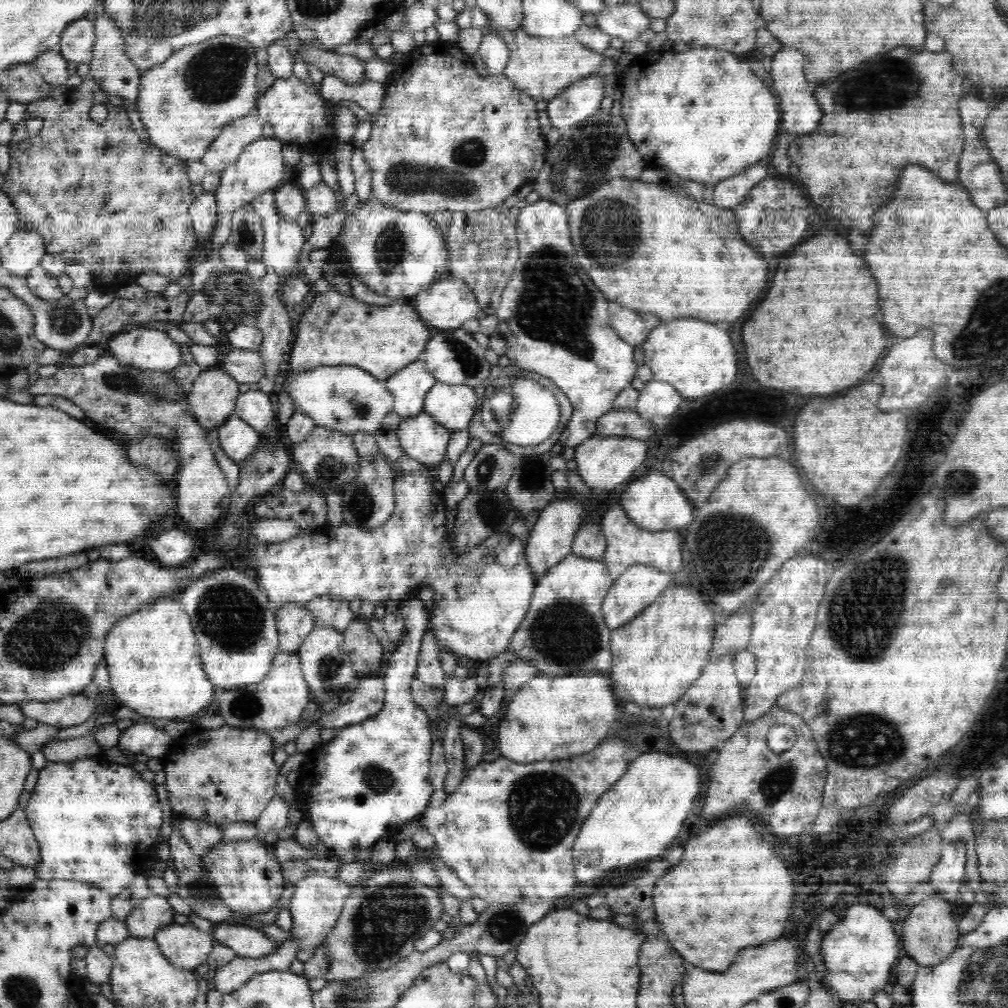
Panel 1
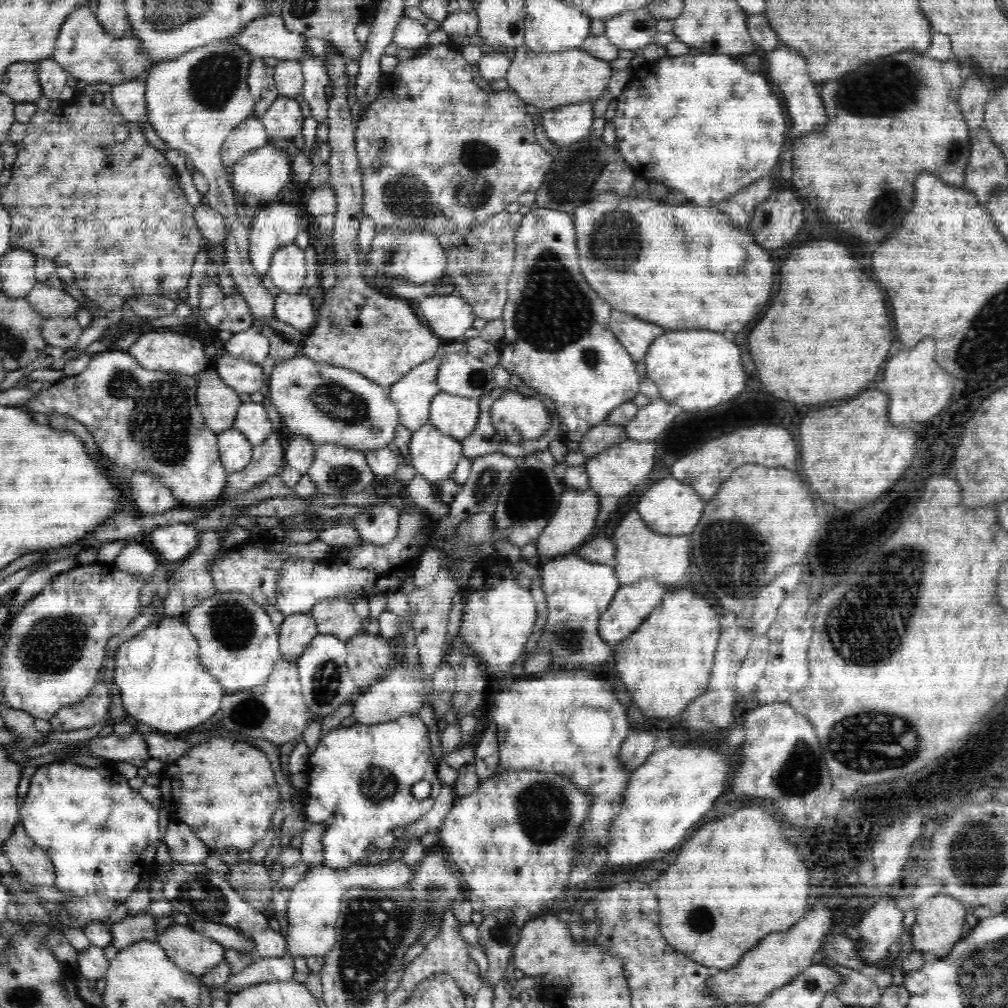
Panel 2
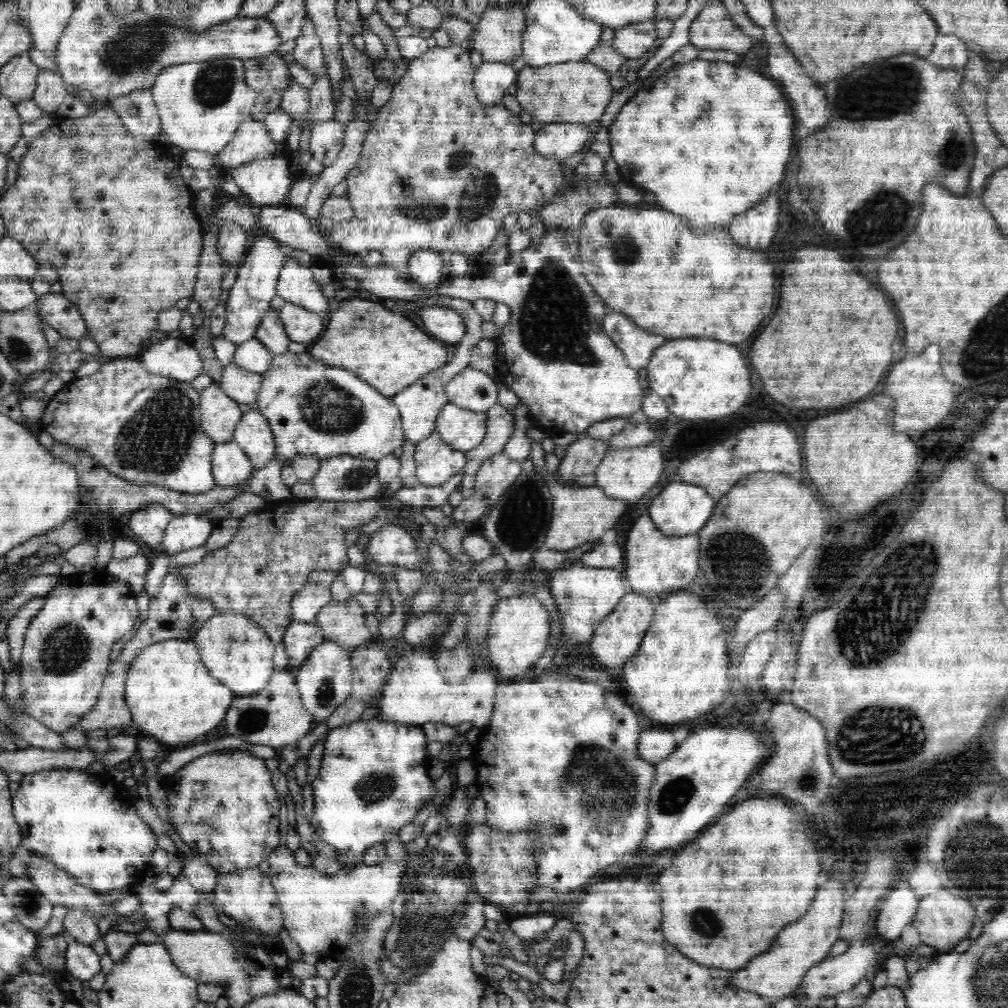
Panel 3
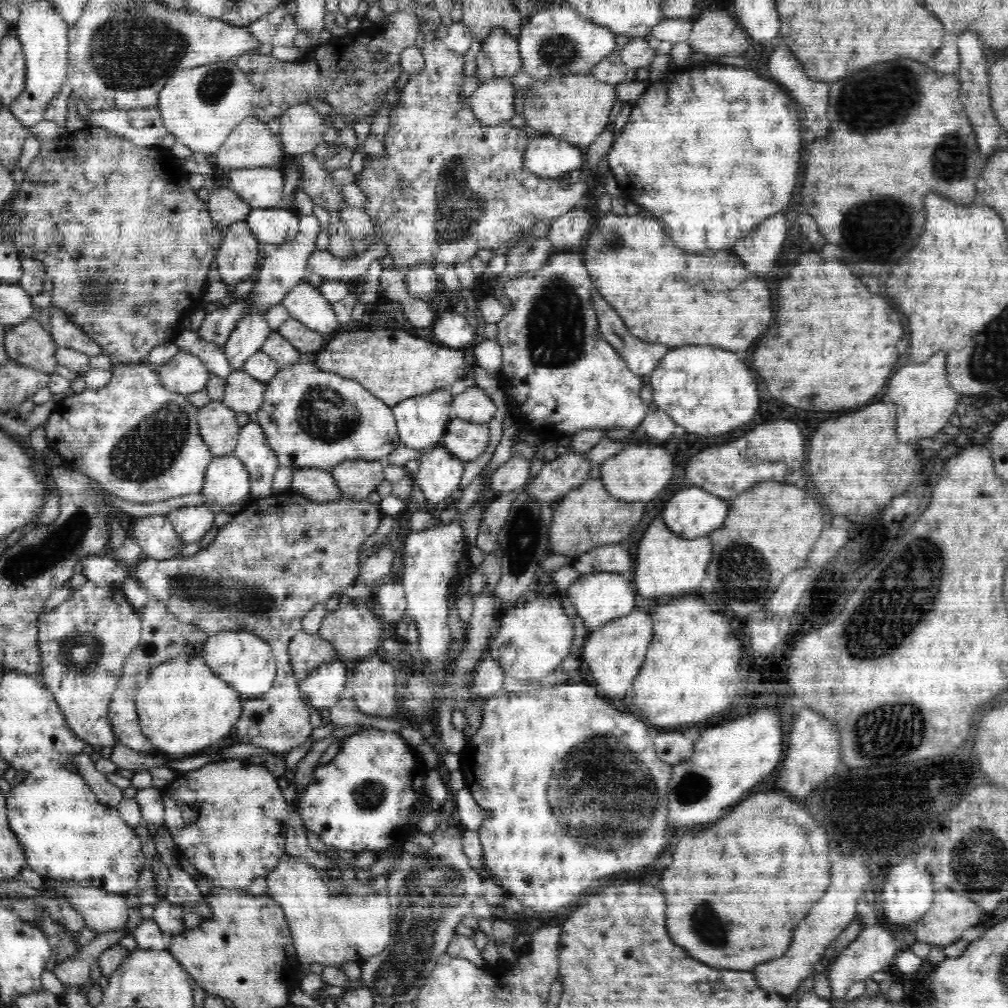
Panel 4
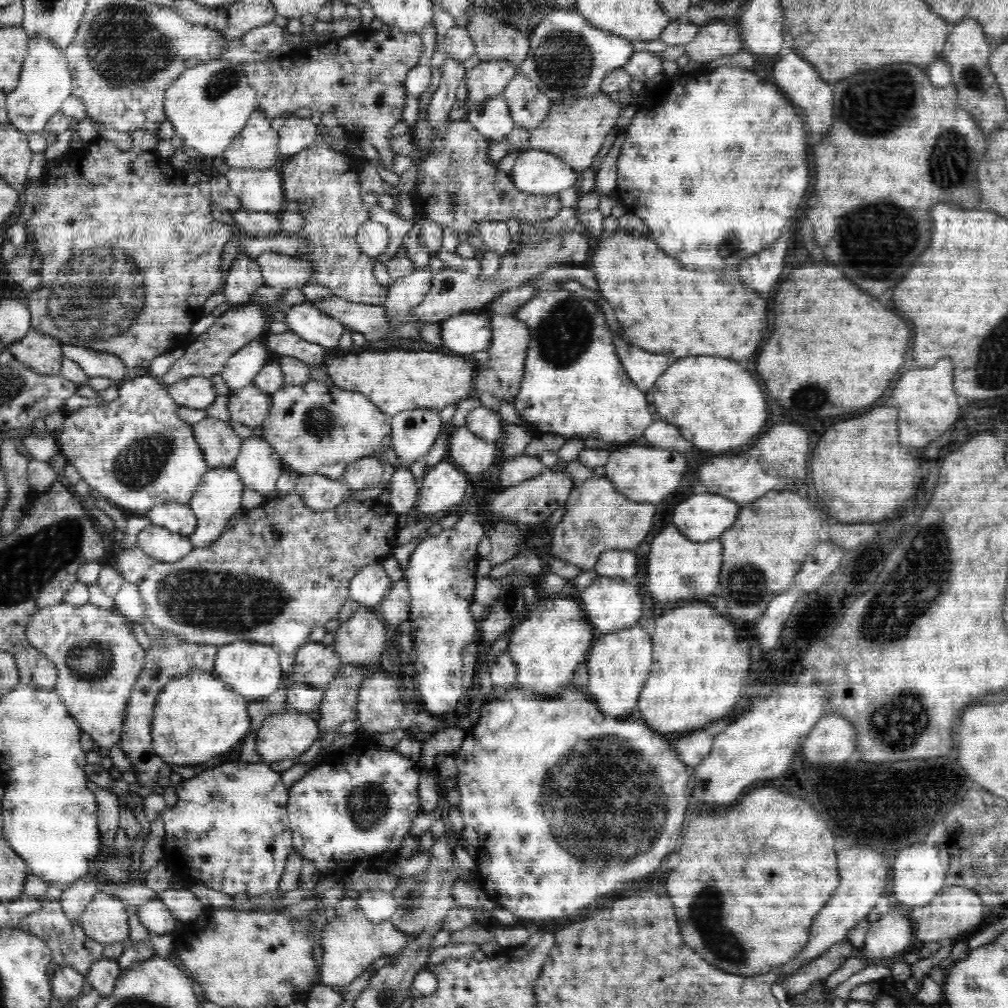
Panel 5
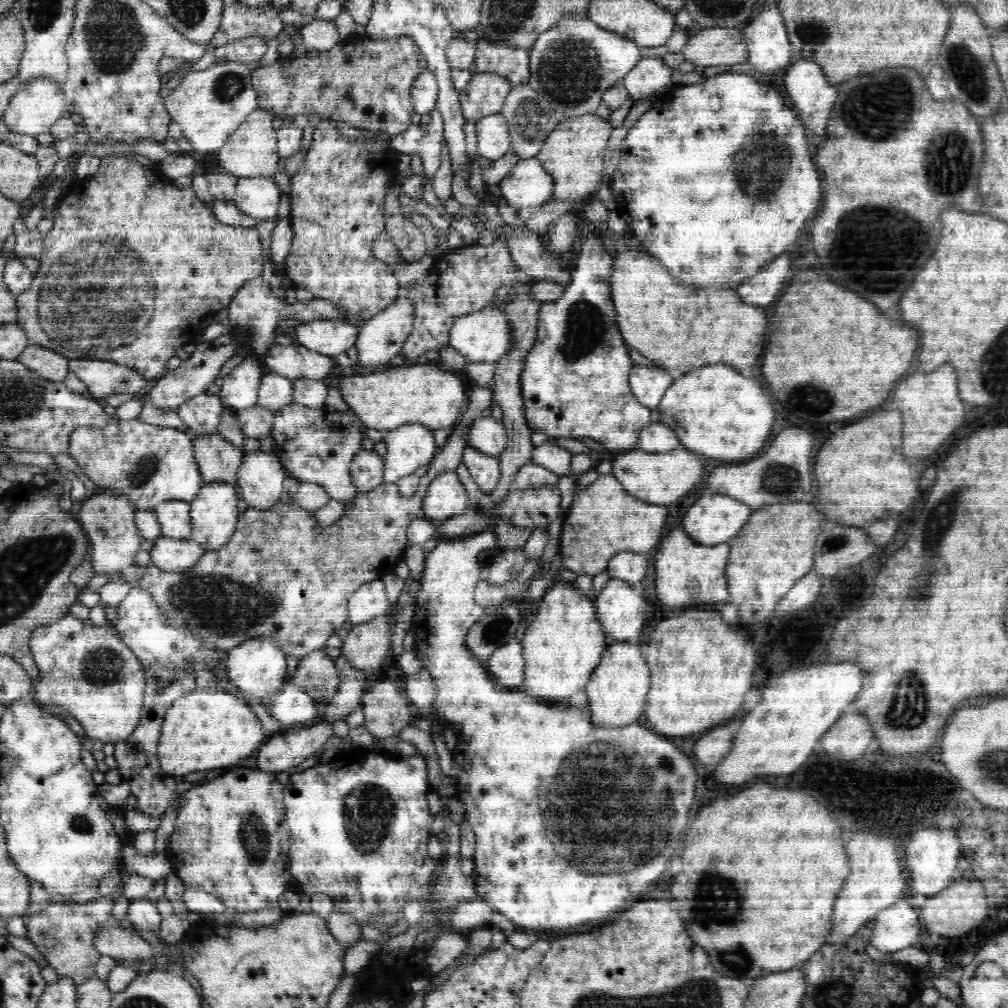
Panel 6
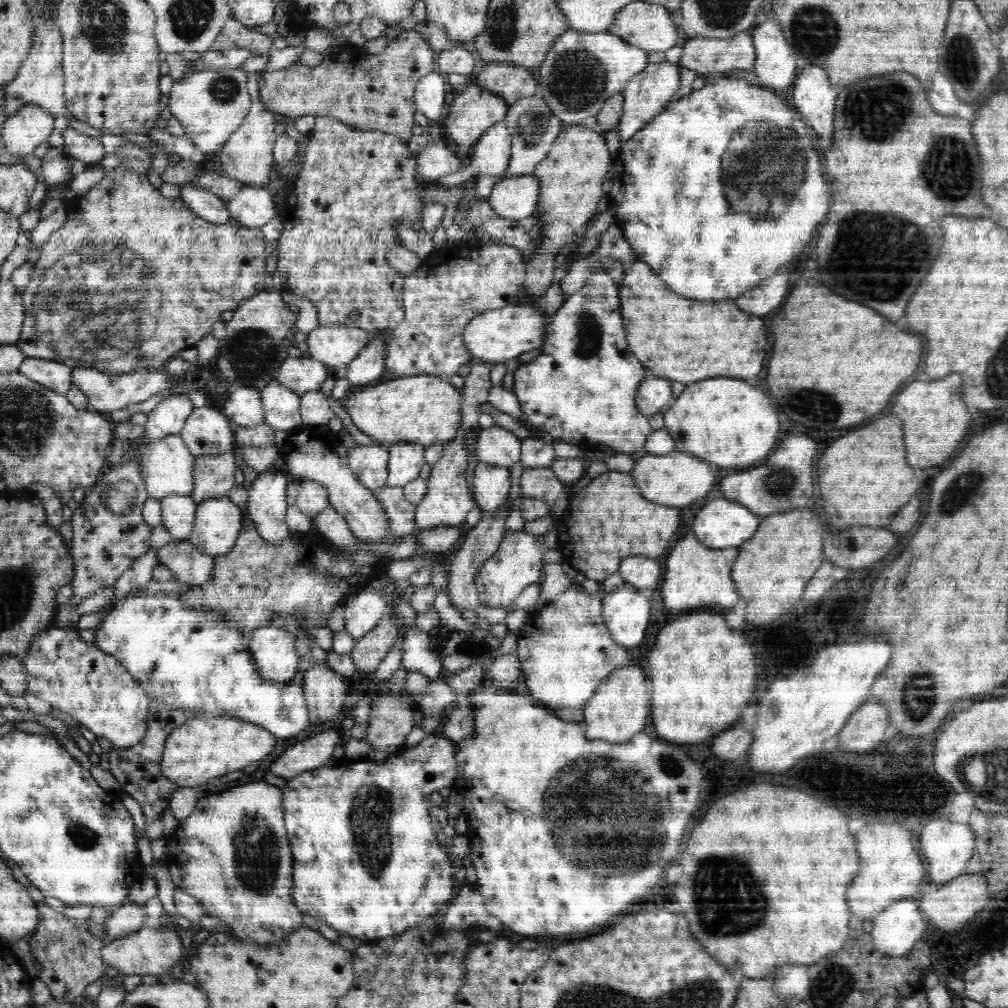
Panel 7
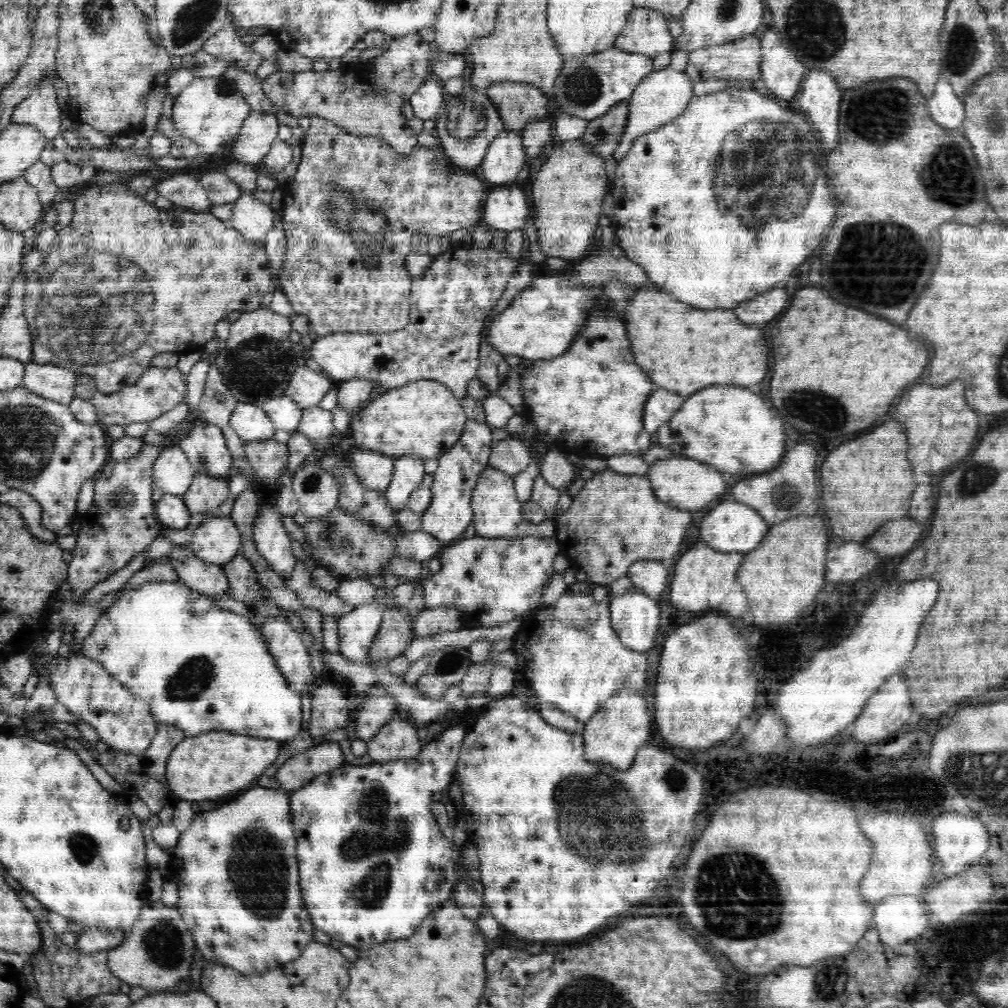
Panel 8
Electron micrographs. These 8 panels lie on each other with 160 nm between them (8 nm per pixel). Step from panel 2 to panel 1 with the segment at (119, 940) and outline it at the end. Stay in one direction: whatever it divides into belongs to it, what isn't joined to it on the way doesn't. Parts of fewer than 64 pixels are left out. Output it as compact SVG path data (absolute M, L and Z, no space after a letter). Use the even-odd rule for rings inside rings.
M151 895L124 920L128 935L133 938L154 939L160 928L174 922L175 912L166 897Z

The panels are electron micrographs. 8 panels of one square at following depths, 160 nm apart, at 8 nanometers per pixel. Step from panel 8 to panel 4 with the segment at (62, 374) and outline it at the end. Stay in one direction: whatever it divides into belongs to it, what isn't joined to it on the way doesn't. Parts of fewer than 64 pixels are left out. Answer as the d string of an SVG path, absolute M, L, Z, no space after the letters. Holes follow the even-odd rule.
M30 316L12 328L5 328L4 338L5 349L10 359L49 375L56 371L57 344L51 333L42 329L36 319Z

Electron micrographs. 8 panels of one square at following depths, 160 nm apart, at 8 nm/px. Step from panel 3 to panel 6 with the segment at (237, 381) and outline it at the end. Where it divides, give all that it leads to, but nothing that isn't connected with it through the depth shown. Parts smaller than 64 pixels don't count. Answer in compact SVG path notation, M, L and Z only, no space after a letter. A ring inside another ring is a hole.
M258 404L249 410L236 411L236 421L245 437L254 439L266 439L271 437L275 414Z

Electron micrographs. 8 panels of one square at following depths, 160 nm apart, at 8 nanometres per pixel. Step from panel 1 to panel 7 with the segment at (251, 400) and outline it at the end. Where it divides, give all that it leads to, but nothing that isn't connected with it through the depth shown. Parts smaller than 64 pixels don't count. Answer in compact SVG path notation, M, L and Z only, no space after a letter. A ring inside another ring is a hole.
M273 467L248 486L248 515L260 538L272 545L280 545L292 535L286 523L287 488L286 476Z

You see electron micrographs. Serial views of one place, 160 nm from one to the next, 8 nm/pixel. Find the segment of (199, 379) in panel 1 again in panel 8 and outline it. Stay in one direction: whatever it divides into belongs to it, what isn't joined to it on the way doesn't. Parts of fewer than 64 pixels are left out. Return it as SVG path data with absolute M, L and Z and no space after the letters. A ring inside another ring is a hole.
M196 473L190 488L183 494L189 513L195 520L204 518L218 506L222 506L232 495L228 489L228 478L210 477Z

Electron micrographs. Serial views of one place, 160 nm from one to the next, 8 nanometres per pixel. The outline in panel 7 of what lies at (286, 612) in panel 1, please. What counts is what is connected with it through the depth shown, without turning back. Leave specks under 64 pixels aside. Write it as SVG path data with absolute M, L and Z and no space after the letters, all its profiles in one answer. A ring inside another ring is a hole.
M316 662L305 672L303 692L310 724L331 720L342 711L347 688L344 681L342 675L332 671L324 662Z

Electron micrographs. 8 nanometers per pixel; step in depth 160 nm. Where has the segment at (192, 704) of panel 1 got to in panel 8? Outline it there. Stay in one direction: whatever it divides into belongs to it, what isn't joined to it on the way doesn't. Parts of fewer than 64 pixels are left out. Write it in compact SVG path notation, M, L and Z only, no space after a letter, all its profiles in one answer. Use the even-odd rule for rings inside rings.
M210 730L198 736L182 739L168 756L166 778L170 789L179 799L202 802L228 796L230 792L248 789L255 778L270 768L278 754L281 742L234 734L225 730Z

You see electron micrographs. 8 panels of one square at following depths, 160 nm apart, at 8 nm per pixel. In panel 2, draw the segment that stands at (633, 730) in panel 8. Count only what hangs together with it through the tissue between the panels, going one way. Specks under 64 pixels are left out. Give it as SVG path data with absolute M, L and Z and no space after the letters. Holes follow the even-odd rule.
M647 578L634 584L621 585L612 598L608 610L600 617L599 635L615 648L659 605L666 594L664 589L664 585Z

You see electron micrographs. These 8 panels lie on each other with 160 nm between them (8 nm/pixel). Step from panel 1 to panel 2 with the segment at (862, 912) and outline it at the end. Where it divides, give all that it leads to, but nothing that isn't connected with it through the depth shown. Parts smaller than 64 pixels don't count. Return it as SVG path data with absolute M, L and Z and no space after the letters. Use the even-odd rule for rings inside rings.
M880 900L874 908L868 908L868 911L856 926L862 936L861 940L864 940L864 946L860 946L858 950L864 960L881 966L880 958L894 953L900 942L904 930L904 912L894 900Z

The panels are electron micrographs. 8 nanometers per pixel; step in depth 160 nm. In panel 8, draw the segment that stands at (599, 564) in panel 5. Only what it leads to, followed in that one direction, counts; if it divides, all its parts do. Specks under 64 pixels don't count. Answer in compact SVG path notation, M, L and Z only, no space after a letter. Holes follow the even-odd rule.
M652 560L634 562L630 566L627 576L632 581L633 586L650 594L652 598L660 596L668 584L668 568L662 562Z

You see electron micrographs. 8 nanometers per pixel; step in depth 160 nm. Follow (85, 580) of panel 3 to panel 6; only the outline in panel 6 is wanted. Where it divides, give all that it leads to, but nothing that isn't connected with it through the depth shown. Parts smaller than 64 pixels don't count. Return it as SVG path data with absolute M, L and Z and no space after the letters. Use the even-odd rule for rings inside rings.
M68 612L50 624L38 626L30 638L30 650L37 668L40 669L40 678L33 686L33 694L42 705L63 706L78 720L87 736L98 738L103 743L116 744L132 734L140 722L146 670L116 634L112 622L107 621L105 625L95 627L89 617L86 623L82 623Z

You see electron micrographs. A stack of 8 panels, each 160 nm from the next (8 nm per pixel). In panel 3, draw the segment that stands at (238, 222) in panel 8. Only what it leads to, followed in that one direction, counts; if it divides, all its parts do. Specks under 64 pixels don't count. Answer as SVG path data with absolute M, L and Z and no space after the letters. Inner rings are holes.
M281 154L252 160L231 171L233 180L251 205L283 205L294 183L289 161Z

